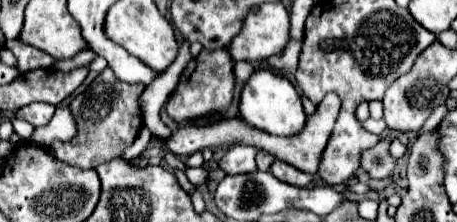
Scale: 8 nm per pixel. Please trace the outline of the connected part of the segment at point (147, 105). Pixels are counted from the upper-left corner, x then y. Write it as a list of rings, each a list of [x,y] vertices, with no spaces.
[[[182,41],[176,61],[162,75],[158,75],[138,97],[142,115],[144,115],[144,125],[150,129],[150,133],[158,137],[168,139],[171,136],[171,130],[162,123],[160,111],[170,97],[170,93],[174,91],[174,87],[178,85],[178,79],[190,59],[192,57],[188,53],[188,43]]]

